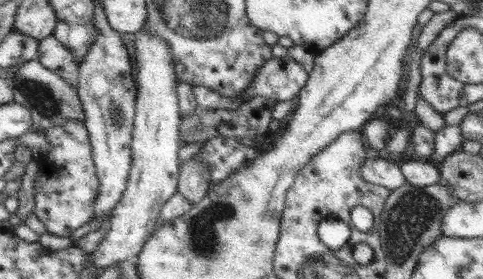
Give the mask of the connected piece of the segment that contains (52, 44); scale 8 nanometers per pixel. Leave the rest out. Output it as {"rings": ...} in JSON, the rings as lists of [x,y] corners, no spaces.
{"rings":[[[52,35],[40,42],[39,55],[36,59],[73,85],[75,91],[79,87],[80,65],[76,56],[56,36]]]}

